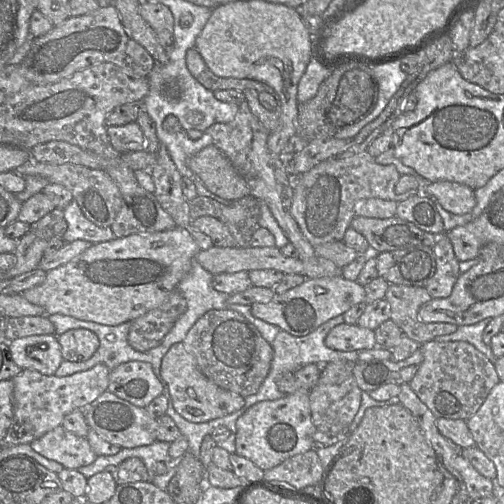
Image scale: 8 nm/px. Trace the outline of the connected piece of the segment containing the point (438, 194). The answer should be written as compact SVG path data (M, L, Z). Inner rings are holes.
M428 182L426 193L435 198L445 210L456 215L470 213L476 204L474 190L456 182Z

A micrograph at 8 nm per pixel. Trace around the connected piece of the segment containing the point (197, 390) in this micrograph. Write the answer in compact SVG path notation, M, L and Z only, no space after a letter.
M183 342L173 344L164 355L161 362L161 376L168 385L175 411L189 422L208 422L237 411L244 405L244 397L237 393L220 388L203 375L197 366L194 356L186 350Z

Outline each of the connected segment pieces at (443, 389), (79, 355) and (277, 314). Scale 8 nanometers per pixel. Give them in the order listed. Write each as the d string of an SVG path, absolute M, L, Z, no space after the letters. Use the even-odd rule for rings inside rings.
M429 341L420 346L423 362L409 386L436 418L470 419L500 379L494 364L465 341Z
M71 329L57 340L61 346L63 360L70 362L84 362L92 357L99 348L99 339L87 329Z
M342 276L306 279L302 284L283 294L275 294L270 302L251 305L252 314L267 323L278 326L294 336L305 336L328 320L343 315L353 306L364 302L366 291L357 281Z

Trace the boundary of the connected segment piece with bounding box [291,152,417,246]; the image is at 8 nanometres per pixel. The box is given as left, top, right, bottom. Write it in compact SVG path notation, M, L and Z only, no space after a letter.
M360 152L349 158L328 158L298 178L293 178L291 214L312 246L342 241L356 216L354 205L357 201L380 198L400 202L417 195L417 189L396 193L395 186L400 176L394 165L378 164L367 152Z

